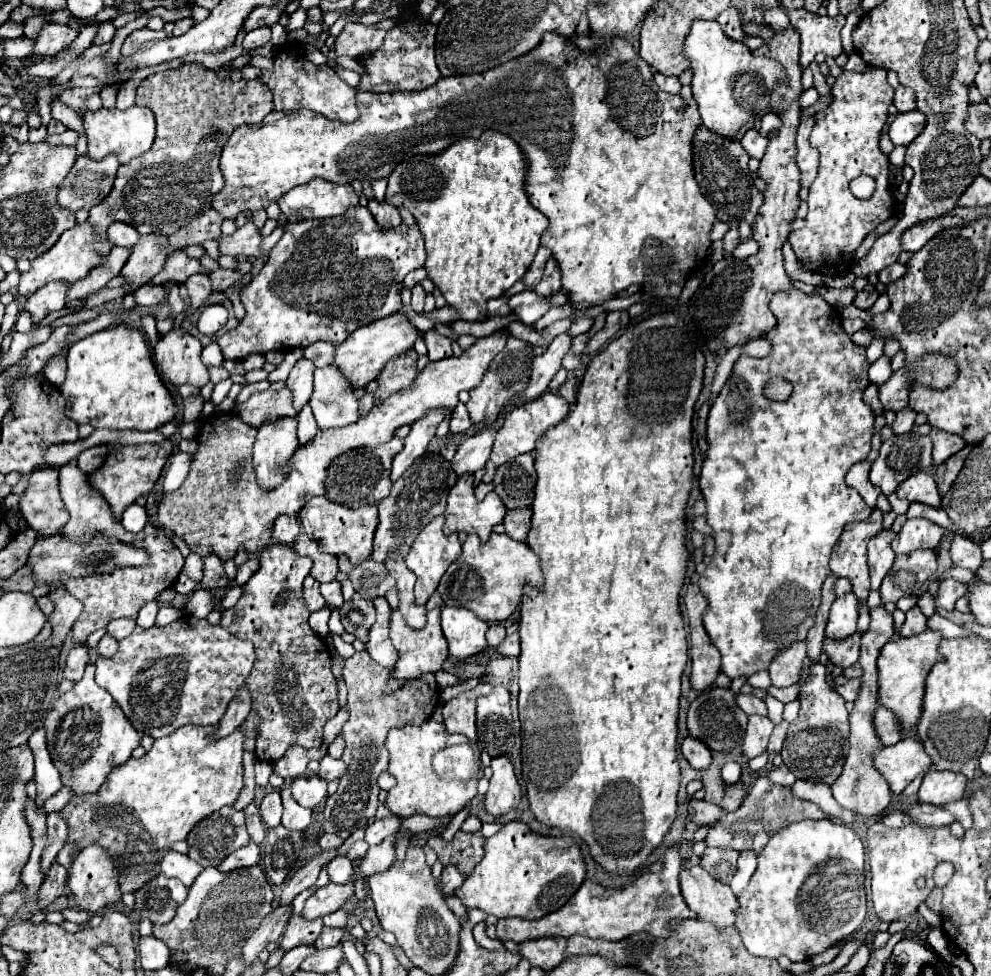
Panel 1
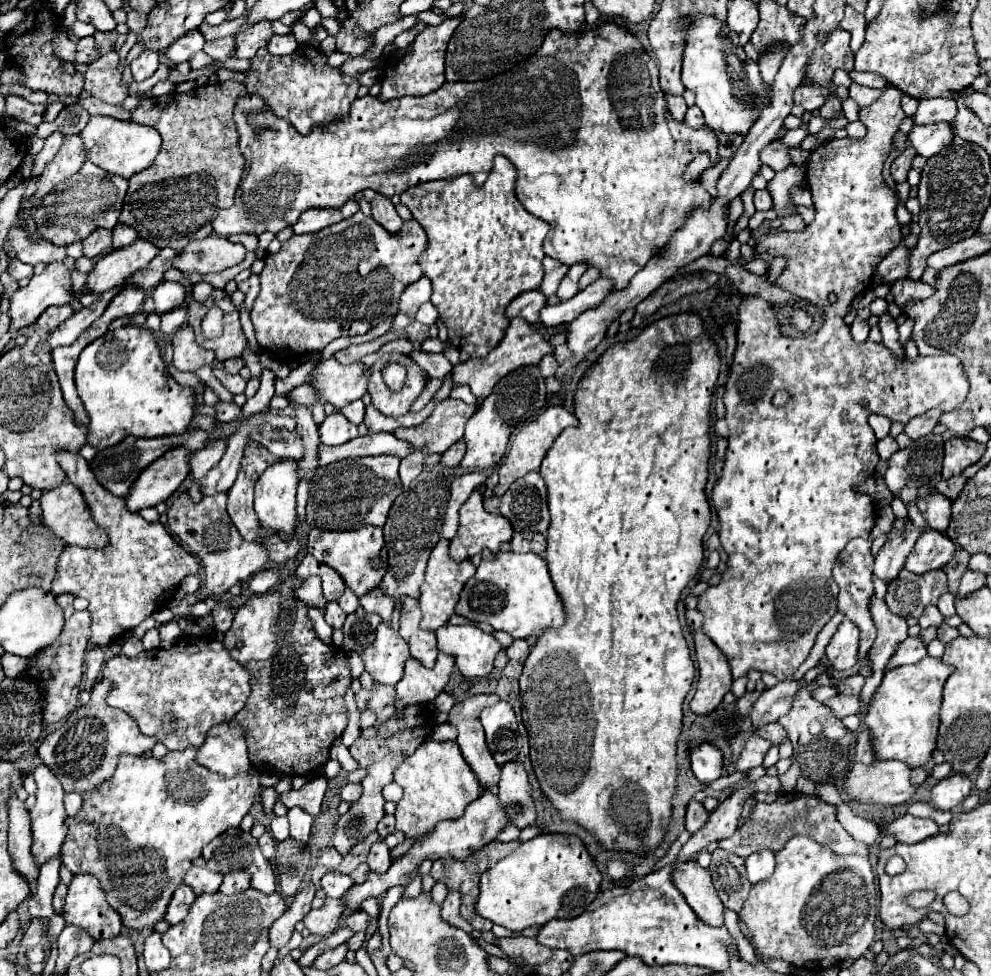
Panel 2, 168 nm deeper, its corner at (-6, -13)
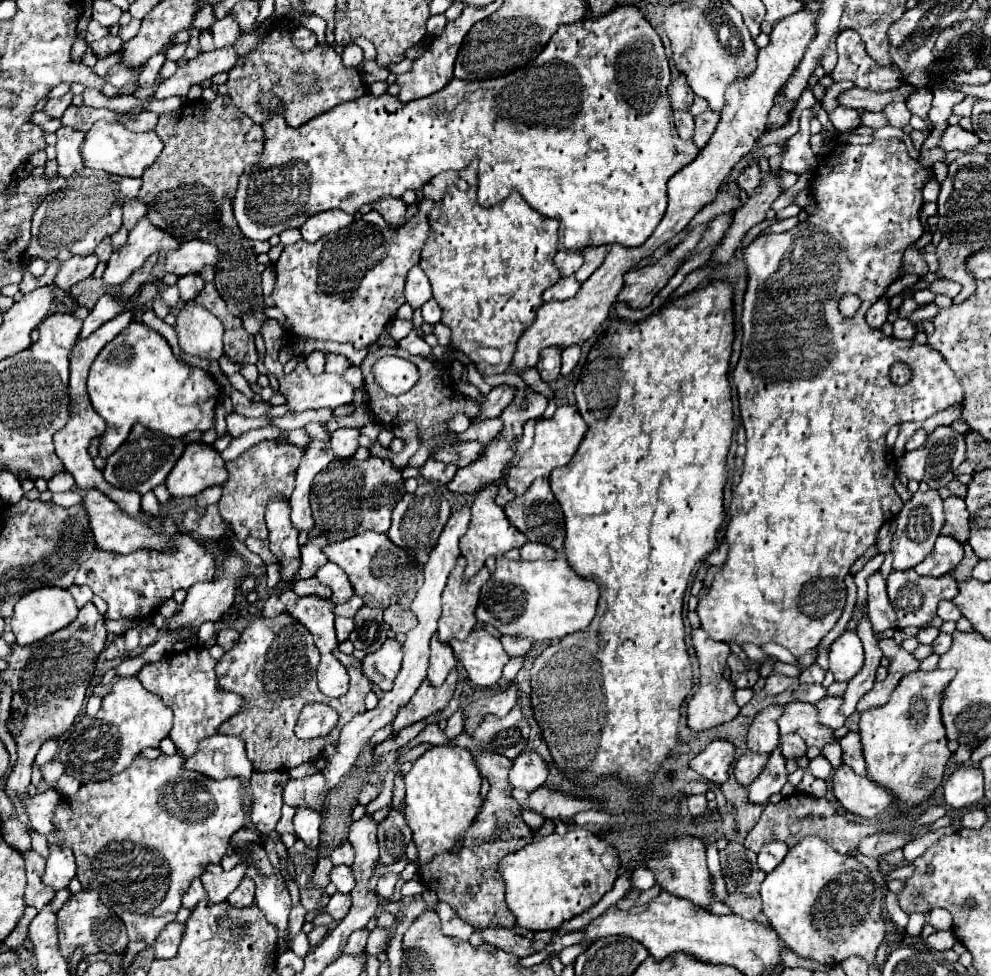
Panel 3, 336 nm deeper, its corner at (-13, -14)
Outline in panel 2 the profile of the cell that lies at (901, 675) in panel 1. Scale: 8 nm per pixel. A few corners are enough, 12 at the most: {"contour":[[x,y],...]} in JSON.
{"contour":[[953,667],[885,673],[863,723],[875,759],[929,763]]}

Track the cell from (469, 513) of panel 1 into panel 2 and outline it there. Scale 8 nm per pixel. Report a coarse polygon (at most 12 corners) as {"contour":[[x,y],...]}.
{"contour":[[475,491],[459,511],[451,557],[493,553],[513,537],[503,515],[483,509]]}

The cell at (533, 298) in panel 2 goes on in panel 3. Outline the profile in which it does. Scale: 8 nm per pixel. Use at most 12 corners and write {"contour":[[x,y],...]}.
{"contour":[[574,276],[558,280],[544,290],[544,302],[568,300],[578,292],[580,284]]}

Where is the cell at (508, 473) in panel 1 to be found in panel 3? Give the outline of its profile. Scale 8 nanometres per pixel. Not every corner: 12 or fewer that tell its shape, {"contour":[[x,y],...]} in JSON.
{"contour":[[548,478],[504,506],[508,520],[532,542],[558,552],[564,514]]}

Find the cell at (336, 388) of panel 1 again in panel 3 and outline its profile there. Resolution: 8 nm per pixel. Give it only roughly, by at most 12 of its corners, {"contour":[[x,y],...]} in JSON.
{"contour":[[338,428],[332,434],[332,448],[348,458],[358,448],[358,430]]}

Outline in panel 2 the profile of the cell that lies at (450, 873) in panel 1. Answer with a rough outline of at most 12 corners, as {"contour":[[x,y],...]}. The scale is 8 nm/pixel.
{"contour":[[449,893],[441,919],[471,935],[473,927],[459,915],[461,895]]}

